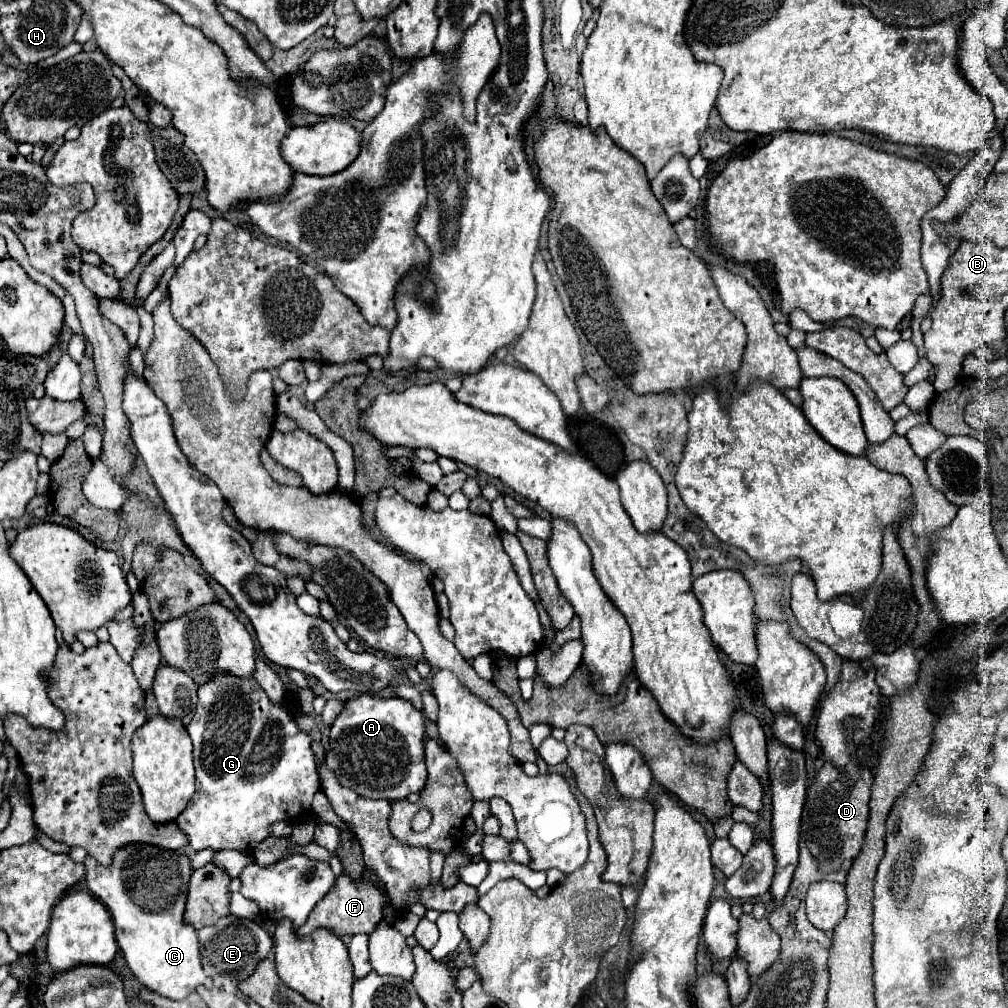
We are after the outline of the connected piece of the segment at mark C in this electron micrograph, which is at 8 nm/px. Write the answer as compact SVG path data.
M132 844L116 852L110 868L102 868L92 856L86 858L84 866L88 888L96 900L106 904L114 922L116 942L142 986L164 998L184 1000L198 984L212 984L202 970L196 930L182 920L192 874L186 856L156 846Z

